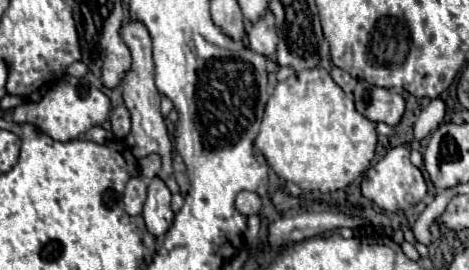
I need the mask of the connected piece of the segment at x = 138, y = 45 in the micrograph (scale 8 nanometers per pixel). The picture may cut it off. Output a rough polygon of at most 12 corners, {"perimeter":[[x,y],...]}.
{"perimeter":[[142,21],[122,25],[132,53],[122,79],[134,157],[158,153],[172,193],[170,137],[154,85],[152,41]]}

